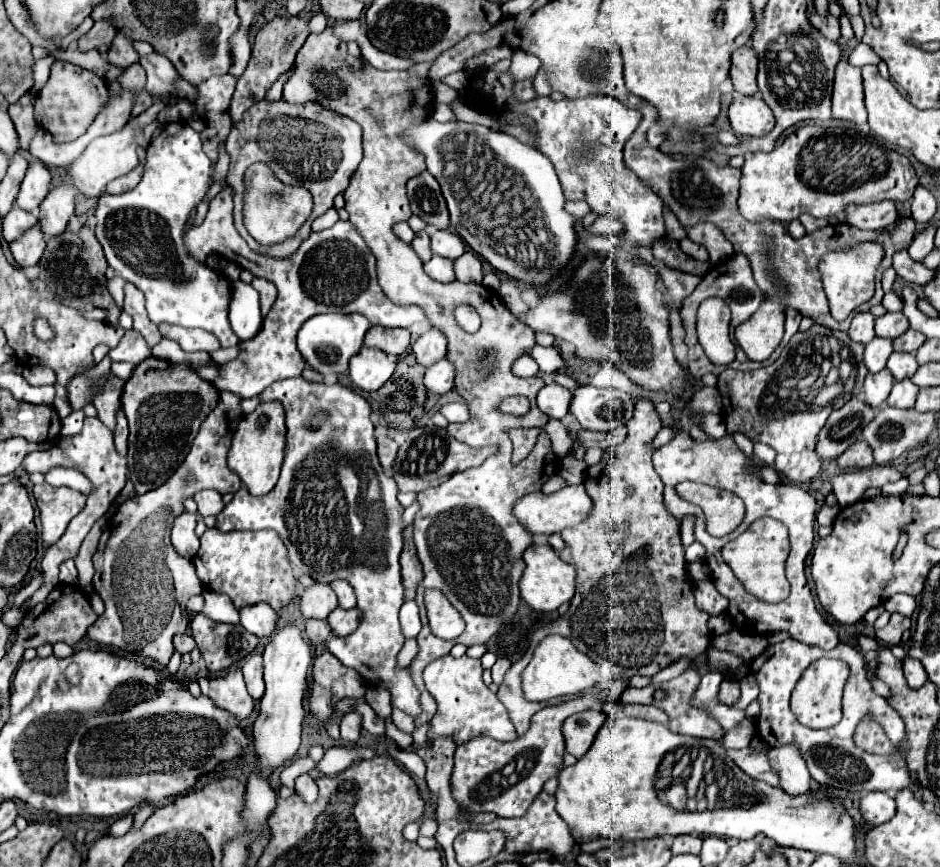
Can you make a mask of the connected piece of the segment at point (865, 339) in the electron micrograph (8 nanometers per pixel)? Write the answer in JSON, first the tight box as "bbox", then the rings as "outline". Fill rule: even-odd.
{"bbox":[849,311,875,345],"outline":[[[867,311],[867,313],[857,313],[851,321],[851,327],[849,327],[849,337],[851,341],[855,343],[861,343],[861,345],[867,345],[873,337],[875,337],[875,331],[873,331],[873,323],[875,323],[875,317]]]}

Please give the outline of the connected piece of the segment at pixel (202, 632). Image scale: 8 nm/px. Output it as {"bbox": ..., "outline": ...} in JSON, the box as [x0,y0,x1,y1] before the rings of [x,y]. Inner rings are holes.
{"bbox":[191,613,259,673],"outline":[[[203,613],[193,617],[191,635],[197,641],[207,669],[213,673],[239,663],[259,645],[259,639],[245,631],[241,625],[217,623]]]}

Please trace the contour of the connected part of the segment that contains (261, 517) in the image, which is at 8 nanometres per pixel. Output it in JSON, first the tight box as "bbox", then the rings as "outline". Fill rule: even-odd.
{"bbox":[215,377,419,717],"outline":[[[291,377],[275,381],[261,393],[265,401],[281,401],[287,413],[287,439],[285,439],[285,461],[281,465],[281,475],[277,485],[261,497],[251,495],[241,487],[233,501],[217,515],[215,529],[221,533],[227,531],[259,531],[273,529],[285,541],[289,551],[289,561],[301,573],[313,577],[321,583],[331,583],[335,579],[345,579],[357,595],[357,607],[363,611],[363,619],[355,633],[349,637],[331,637],[327,649],[347,667],[357,669],[369,685],[385,685],[391,691],[391,701],[395,707],[403,709],[411,717],[419,715],[419,691],[413,685],[407,669],[397,667],[397,653],[403,647],[405,639],[399,627],[399,607],[403,605],[403,585],[399,573],[399,553],[403,547],[403,507],[397,501],[397,483],[387,477],[379,465],[373,437],[373,423],[369,419],[369,403],[343,385],[323,385],[311,383],[303,377]],[[327,411],[327,417],[317,429],[307,427],[307,421],[315,413]]]}

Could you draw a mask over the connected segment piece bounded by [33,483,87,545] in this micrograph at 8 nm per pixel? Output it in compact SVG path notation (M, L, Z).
M47 483L35 485L33 495L41 513L43 525L43 541L53 545L65 533L69 521L85 507L87 497L81 491L73 491L69 487L53 489Z

